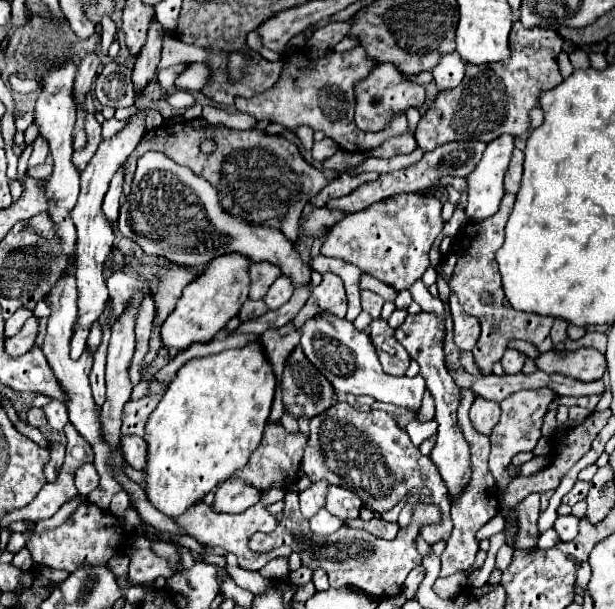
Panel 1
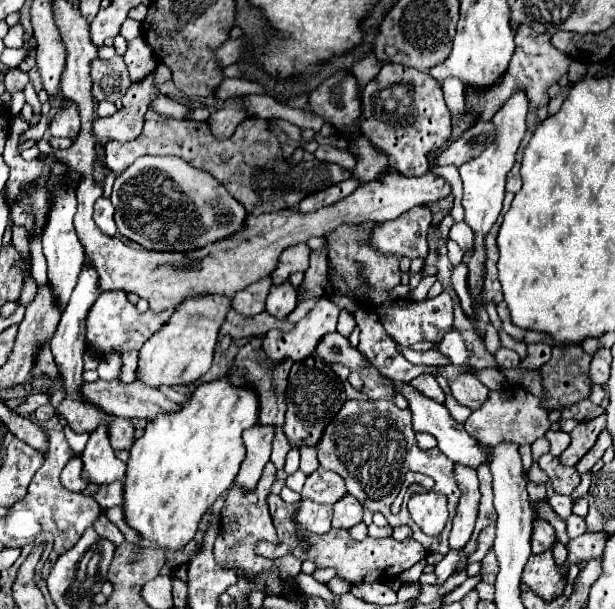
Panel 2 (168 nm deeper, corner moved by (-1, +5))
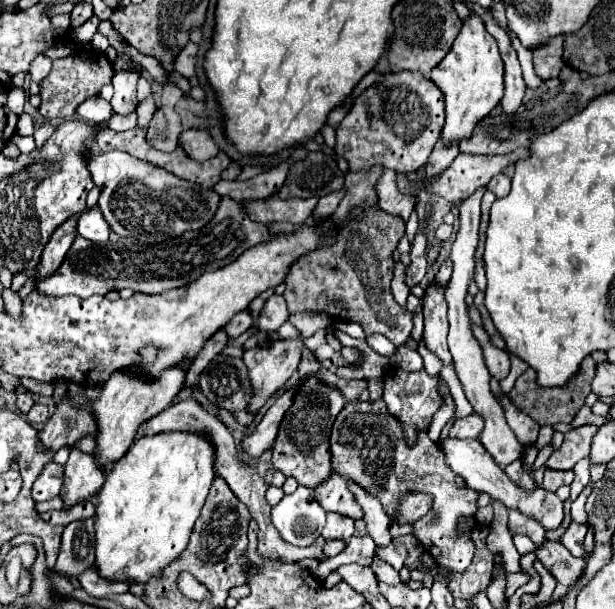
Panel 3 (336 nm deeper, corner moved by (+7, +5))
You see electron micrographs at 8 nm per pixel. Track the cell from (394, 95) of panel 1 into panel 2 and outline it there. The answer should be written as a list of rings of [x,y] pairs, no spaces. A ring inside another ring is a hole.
[[[386,62],[362,92],[360,130],[372,148],[388,156],[390,168],[404,176],[426,174],[430,170],[430,160],[452,136],[452,120],[444,104],[442,84],[428,72]]]

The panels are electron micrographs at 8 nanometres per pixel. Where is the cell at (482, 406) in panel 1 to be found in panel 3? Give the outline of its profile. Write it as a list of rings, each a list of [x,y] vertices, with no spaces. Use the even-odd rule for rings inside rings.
[[[426,288],[424,296],[424,344],[434,352],[444,366],[452,366],[450,350],[446,348],[446,298],[444,288]]]

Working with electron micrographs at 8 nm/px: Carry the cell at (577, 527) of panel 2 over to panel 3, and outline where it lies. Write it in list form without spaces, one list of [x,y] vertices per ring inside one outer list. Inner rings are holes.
[[[572,522],[572,524],[566,528],[566,532],[564,532],[564,536],[560,538],[560,542],[572,552],[572,556],[586,558],[586,554],[584,554],[584,550],[582,550],[582,540],[584,540],[586,532],[588,532],[586,524],[576,524],[576,522]]]

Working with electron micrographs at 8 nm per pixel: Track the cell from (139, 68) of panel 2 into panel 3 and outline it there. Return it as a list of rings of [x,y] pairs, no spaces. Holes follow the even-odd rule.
[[[120,70],[114,74],[114,80],[112,80],[114,96],[110,100],[114,112],[130,114],[136,108],[136,104],[138,104],[138,98],[136,98],[138,78],[140,78],[140,74],[134,70]]]

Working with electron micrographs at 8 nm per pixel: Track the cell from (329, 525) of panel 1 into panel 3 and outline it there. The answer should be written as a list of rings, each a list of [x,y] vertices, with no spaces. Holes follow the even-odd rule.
[[[298,486],[298,490],[290,496],[284,496],[274,508],[272,508],[272,524],[276,526],[276,530],[280,532],[280,536],[294,544],[294,546],[310,546],[314,544],[314,540],[320,536],[326,524],[326,512],[324,508],[314,500],[314,492],[312,488],[306,486]]]

